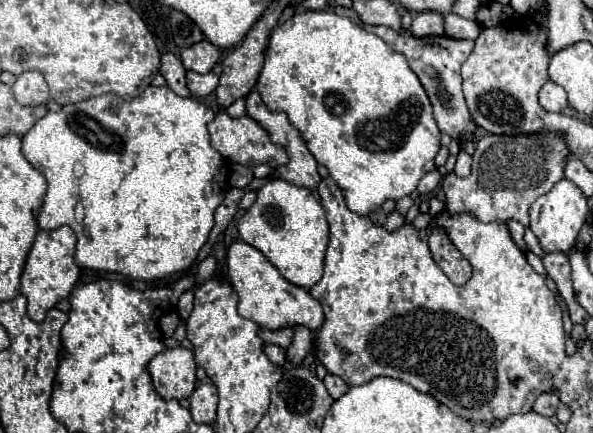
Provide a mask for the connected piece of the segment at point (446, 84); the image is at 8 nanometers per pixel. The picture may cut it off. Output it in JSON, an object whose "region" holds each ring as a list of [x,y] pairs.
{"region":[[[362,24],[362,26],[366,30],[370,30],[372,34],[380,36],[388,46],[392,46],[394,50],[398,50],[406,56],[410,68],[416,72],[416,76],[420,78],[422,86],[428,92],[428,98],[434,108],[434,120],[438,122],[440,132],[446,132],[452,138],[460,138],[460,140],[466,136],[474,138],[476,124],[472,122],[472,116],[468,114],[464,94],[462,94],[462,78],[460,78],[460,66],[464,64],[464,60],[468,58],[468,54],[474,48],[472,40],[456,40],[456,38],[448,38],[448,36],[428,36],[428,38],[410,36],[410,38],[406,38],[384,26],[366,26],[366,24]]]}

